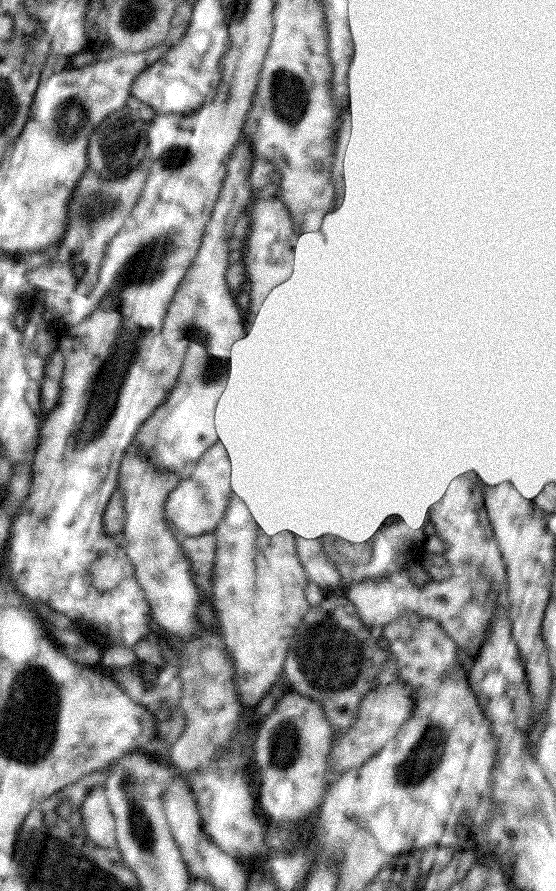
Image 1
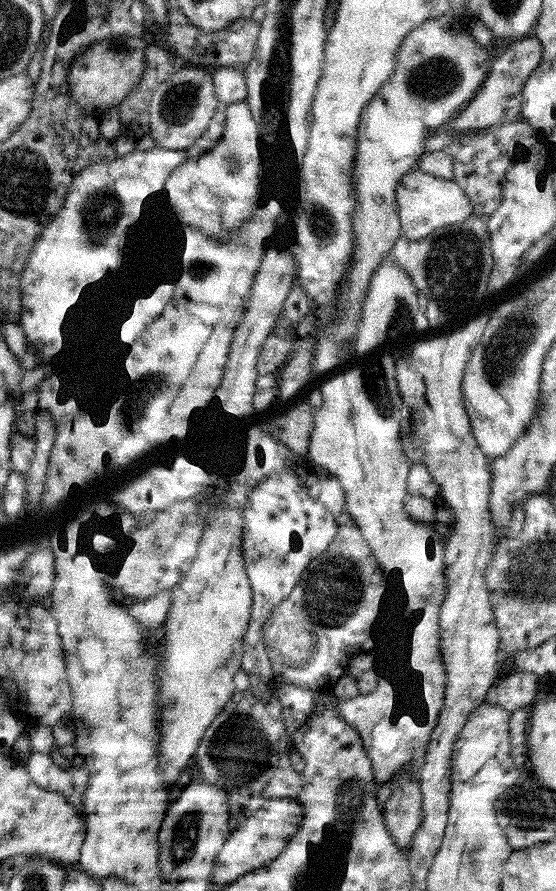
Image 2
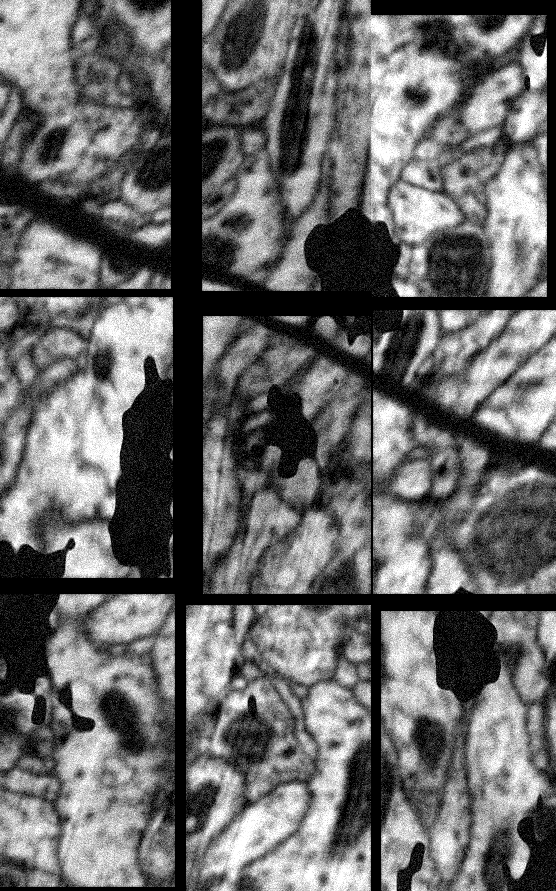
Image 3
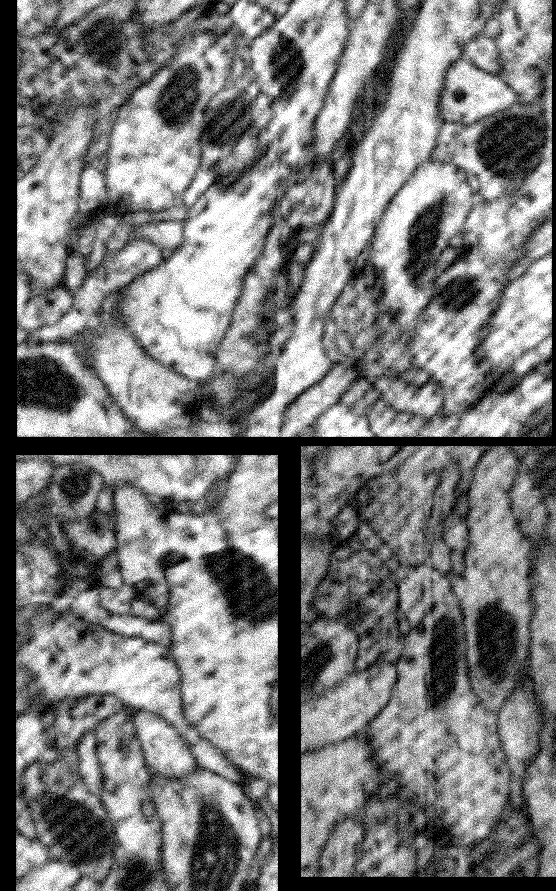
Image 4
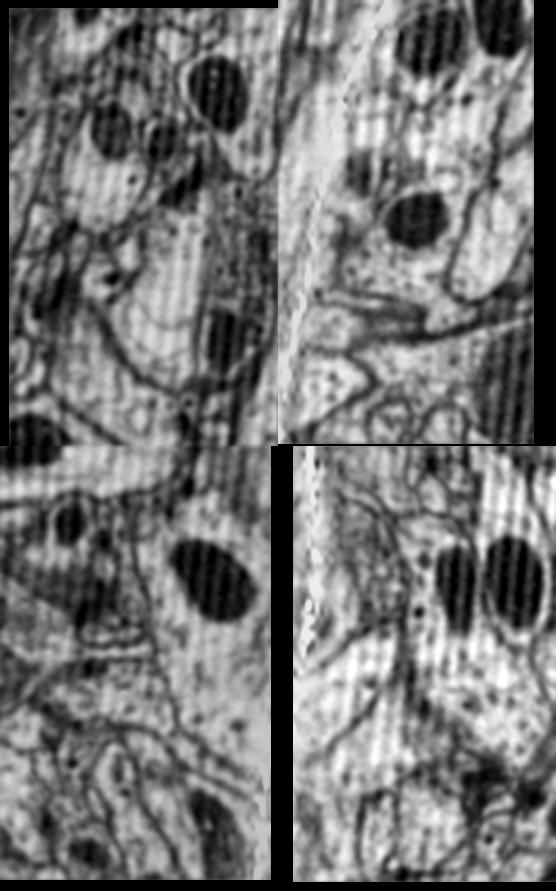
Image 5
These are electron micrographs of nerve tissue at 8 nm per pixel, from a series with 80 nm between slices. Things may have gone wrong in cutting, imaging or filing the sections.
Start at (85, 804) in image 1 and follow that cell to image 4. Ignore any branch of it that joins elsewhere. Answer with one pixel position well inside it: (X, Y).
(88, 761)

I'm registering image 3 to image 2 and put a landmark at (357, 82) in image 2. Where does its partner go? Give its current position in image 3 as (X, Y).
(362, 123)

